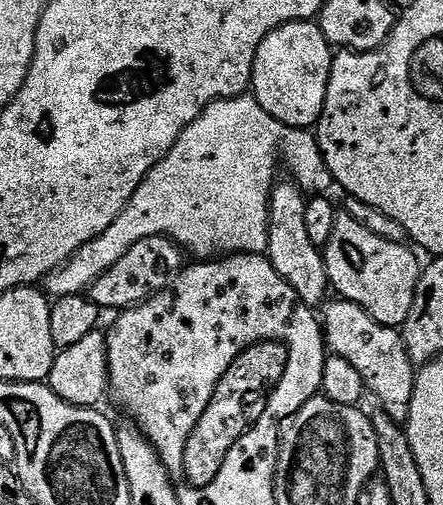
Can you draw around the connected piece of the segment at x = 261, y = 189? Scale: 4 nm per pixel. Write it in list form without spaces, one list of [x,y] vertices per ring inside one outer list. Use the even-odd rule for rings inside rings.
[[[250,93],[238,95],[234,99],[215,99],[202,108],[202,115],[196,117],[196,121],[192,121],[184,133],[180,133],[176,145],[172,145],[166,156],[151,169],[148,177],[144,177],[136,193],[132,193],[128,205],[124,205],[120,217],[116,217],[116,221],[112,221],[112,225],[104,229],[100,237],[88,241],[88,245],[80,248],[63,267],[46,276],[45,290],[54,299],[89,292],[96,277],[112,269],[112,265],[116,265],[116,261],[120,261],[120,257],[124,257],[124,253],[128,253],[136,241],[144,241],[144,237],[164,235],[183,248],[191,247],[198,257],[210,257],[215,253],[266,255],[270,228],[270,193],[276,182],[274,170],[278,167],[278,154],[282,154],[287,169],[294,174],[293,182],[303,192],[326,193],[332,187],[330,170],[322,156],[318,136],[313,130],[286,127],[264,113],[264,109],[260,109]]]

